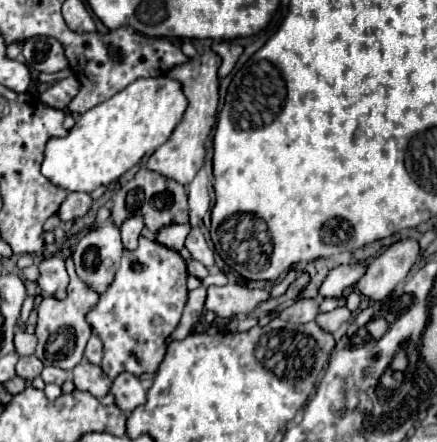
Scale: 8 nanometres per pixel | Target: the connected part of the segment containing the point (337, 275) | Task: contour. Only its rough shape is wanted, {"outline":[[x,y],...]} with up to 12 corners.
{"outline":[[342,264],[326,274],[318,292],[338,298],[362,274],[360,264]]}

